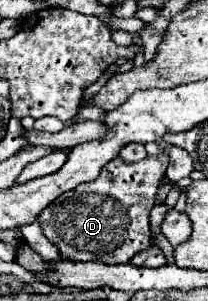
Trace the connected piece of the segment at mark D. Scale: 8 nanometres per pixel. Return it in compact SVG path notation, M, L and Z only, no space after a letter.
M168 155L144 157L140 163L124 163L116 157L100 175L54 199L38 217L44 237L54 243L64 261L98 261L106 265L128 263L136 253L152 245L148 213L160 181L166 175Z

